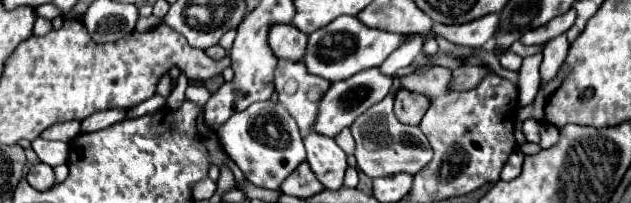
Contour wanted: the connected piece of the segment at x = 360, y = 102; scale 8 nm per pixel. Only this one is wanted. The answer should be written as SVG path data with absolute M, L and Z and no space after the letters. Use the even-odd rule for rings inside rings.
M374 67L374 69L362 71L360 75L352 75L344 81L332 83L332 89L328 89L320 105L320 121L316 121L316 133L336 137L338 131L342 131L344 127L350 127L356 117L360 117L366 109L370 109L380 99L384 99L392 89L392 81L394 79L390 75L384 75L378 67Z

